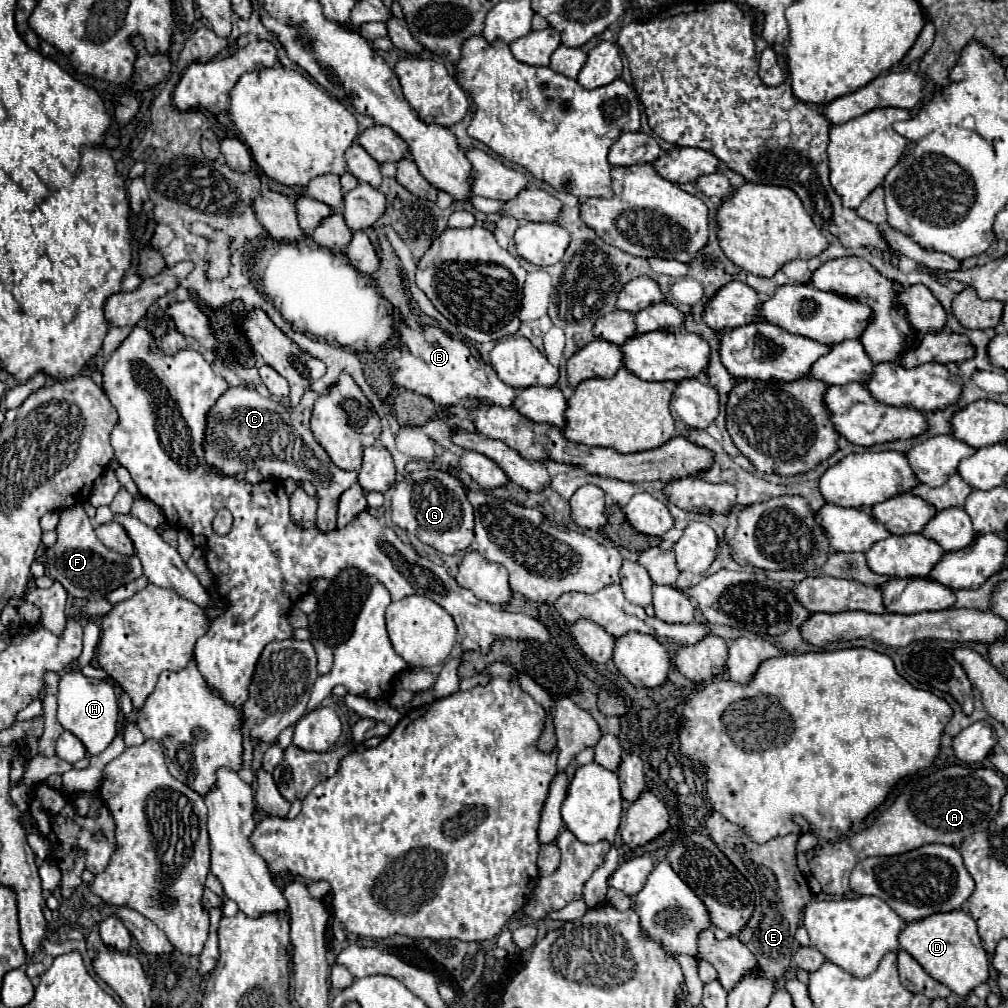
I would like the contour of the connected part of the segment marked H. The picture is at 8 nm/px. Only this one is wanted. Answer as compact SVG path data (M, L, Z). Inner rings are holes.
M66 672L58 684L58 722L64 730L72 732L86 748L88 758L100 756L116 736L118 720L118 696L114 688L104 680L84 678L80 672Z

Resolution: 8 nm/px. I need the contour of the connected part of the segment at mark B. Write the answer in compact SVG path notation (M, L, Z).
M400 324L400 346L386 354L386 364L394 368L394 382L408 390L428 396L442 406L502 406L510 408L516 398L516 390L504 384L490 364L476 360L462 340L452 340L440 328L410 328Z

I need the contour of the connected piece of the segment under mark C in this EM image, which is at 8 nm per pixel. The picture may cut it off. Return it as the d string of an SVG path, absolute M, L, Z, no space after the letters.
M230 388L220 396L216 406L210 410L206 426L206 462L222 474L238 474L250 468L258 468L268 478L278 480L310 480L318 494L318 520L320 530L336 528L336 502L338 496L356 482L356 472L340 470L314 440L310 428L306 428L288 408L276 400L260 394L254 388Z

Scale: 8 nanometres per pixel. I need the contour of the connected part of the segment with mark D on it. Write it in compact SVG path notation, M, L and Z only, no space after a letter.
M964 910L936 912L922 920L908 922L902 934L898 934L898 944L906 950L918 964L938 982L948 986L954 994L966 996L970 990L986 982L988 978L988 956L978 938L976 922Z

